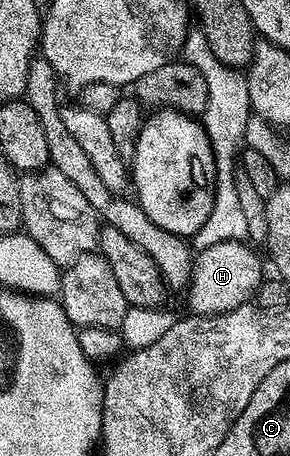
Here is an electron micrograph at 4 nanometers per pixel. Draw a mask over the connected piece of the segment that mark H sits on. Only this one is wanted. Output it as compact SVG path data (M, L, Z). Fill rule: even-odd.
M236 240L219 242L199 252L193 260L191 281L186 291L190 311L195 315L221 315L247 306L264 279L262 265L249 244Z

